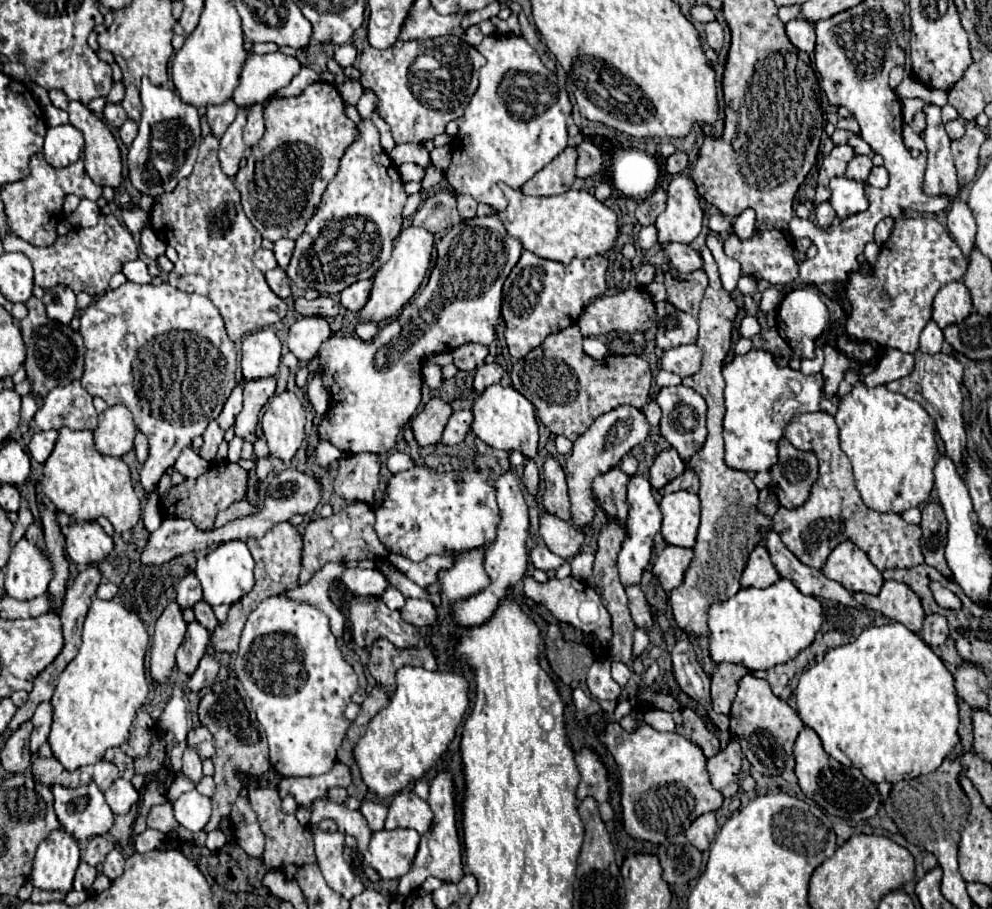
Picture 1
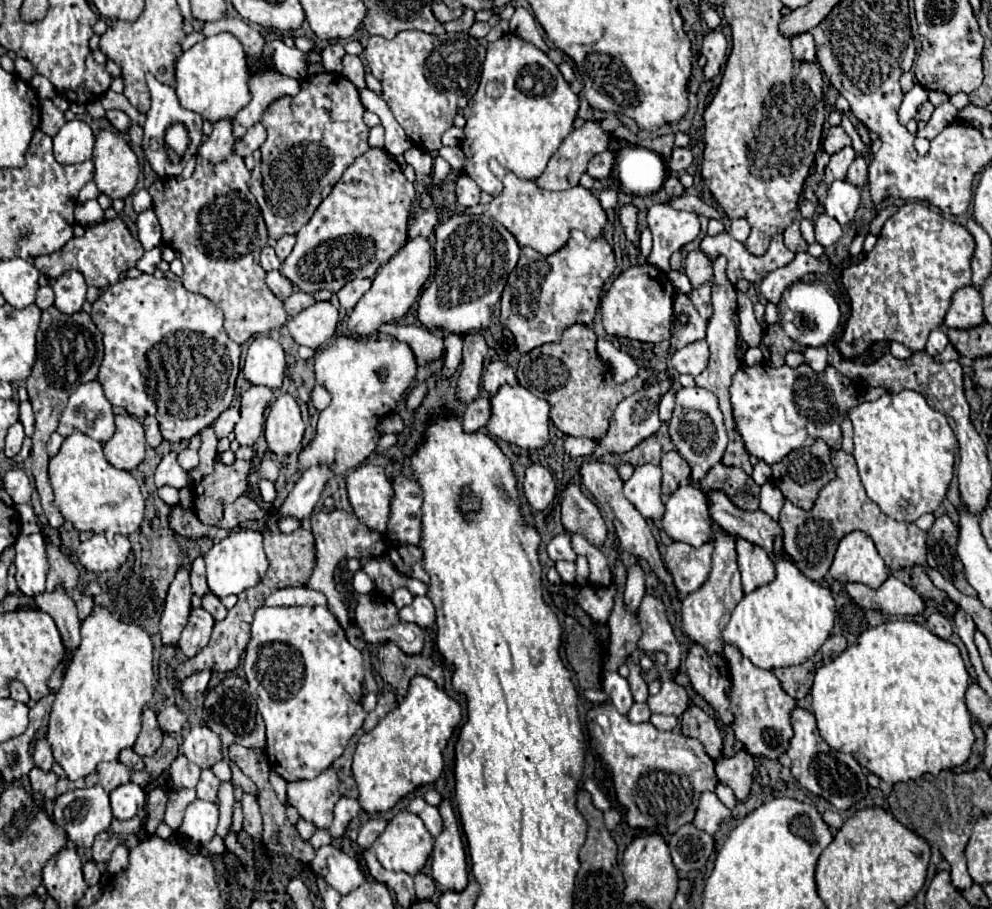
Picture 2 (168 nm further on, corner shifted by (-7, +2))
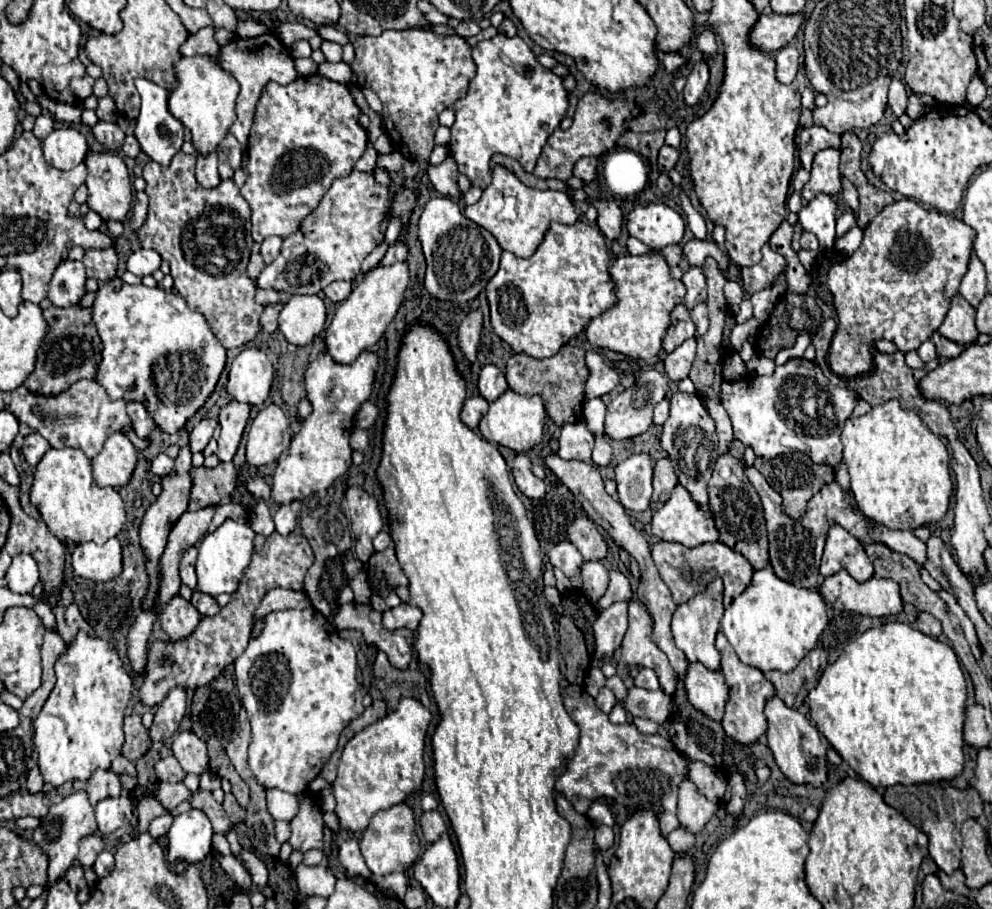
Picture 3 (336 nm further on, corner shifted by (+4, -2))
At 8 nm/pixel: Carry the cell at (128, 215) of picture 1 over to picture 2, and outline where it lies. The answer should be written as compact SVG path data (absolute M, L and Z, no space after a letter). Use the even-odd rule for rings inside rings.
M141 189L132 196L132 202L134 202L134 210L136 212L142 212L142 210L146 210L146 208L150 208L152 206L152 198L150 198L150 194L148 194L148 190Z

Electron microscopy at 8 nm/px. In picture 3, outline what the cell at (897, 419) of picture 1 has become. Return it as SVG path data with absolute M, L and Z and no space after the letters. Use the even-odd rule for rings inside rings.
M887 400L859 418L851 416L845 422L841 442L845 446L843 460L847 462L851 474L853 498L867 518L897 530L915 530L917 526L937 522L945 516L953 492L953 482L949 476L949 452L941 438L923 424L915 410L903 410L899 400Z

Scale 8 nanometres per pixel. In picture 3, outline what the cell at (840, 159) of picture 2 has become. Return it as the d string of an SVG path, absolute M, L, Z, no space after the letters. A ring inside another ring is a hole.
M827 148L817 152L811 168L809 188L813 194L837 194L841 190L841 174L839 174L839 150Z

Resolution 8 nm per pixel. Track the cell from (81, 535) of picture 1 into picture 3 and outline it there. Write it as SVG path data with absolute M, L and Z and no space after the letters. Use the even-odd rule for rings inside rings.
M117 538L107 540L103 546L81 542L73 554L71 564L77 576L95 582L107 582L121 572L121 544Z

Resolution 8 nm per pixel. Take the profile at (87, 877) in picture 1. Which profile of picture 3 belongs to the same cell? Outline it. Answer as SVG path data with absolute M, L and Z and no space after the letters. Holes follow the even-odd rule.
M73 864L73 868L69 868L69 870L65 872L65 880L69 882L69 886L71 886L75 892L87 888L87 882L85 882L85 876L83 876L83 868L81 868L79 864Z

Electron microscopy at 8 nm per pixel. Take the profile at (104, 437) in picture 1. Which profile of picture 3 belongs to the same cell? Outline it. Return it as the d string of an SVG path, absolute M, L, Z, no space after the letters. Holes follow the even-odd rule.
M123 432L111 434L103 450L93 458L93 478L99 486L121 488L133 474L137 462L137 448Z

